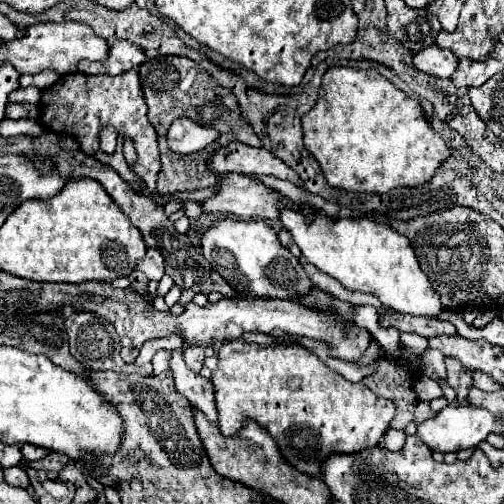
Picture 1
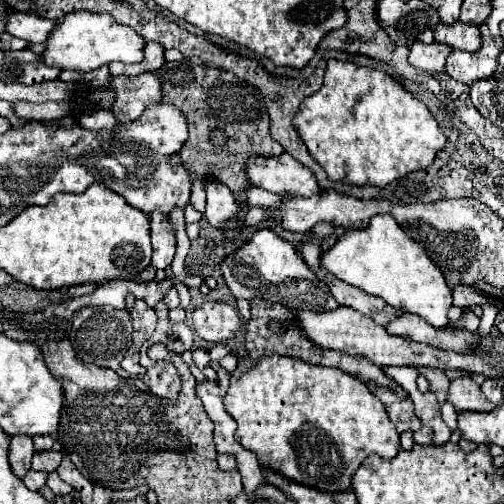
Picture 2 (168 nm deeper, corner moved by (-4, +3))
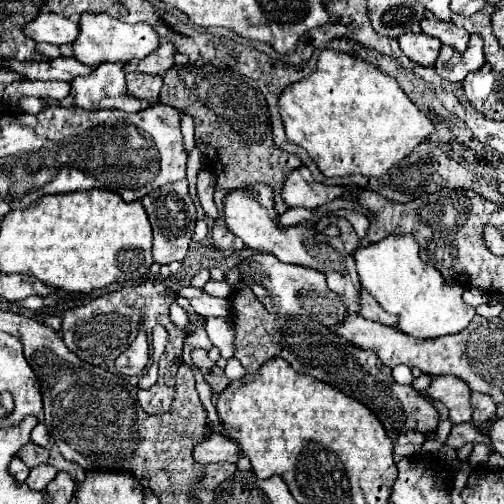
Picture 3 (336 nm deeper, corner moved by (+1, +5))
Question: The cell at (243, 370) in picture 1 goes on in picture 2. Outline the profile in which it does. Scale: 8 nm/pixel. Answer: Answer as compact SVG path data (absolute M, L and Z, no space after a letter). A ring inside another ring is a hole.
M273 354L269 358L259 358L257 362L249 362L249 358L245 358L245 356L239 358L239 366L231 374L231 386L229 386L229 392L225 396L225 410L239 424L237 440L245 448L249 448L251 452L257 454L259 466L263 470L279 472L281 476L285 476L285 478L289 478L289 480L293 480L297 484L303 484L303 486L309 486L309 488L317 488L317 490L323 490L323 492L345 492L345 490L351 490L351 478L353 478L355 470L363 464L363 460L369 454L377 454L377 456L381 456L385 460L391 460L393 454L399 452L399 434L397 434L393 422L389 420L387 410L383 408L383 402L379 398L375 398L363 382L357 382L357 378L349 378L349 374L341 374L341 370L329 370L329 368L323 368L323 366L297 362L297 358L285 358L285 356L277 356L277 354Z

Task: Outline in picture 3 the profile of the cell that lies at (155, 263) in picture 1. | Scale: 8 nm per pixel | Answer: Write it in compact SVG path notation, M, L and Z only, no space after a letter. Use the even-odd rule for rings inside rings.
M180 180L152 190L148 196L142 198L142 206L146 208L146 214L154 230L154 246L152 246L154 262L170 264L174 260L182 260L190 246L190 238L196 224L196 208L192 204L192 198L188 196L188 182Z

